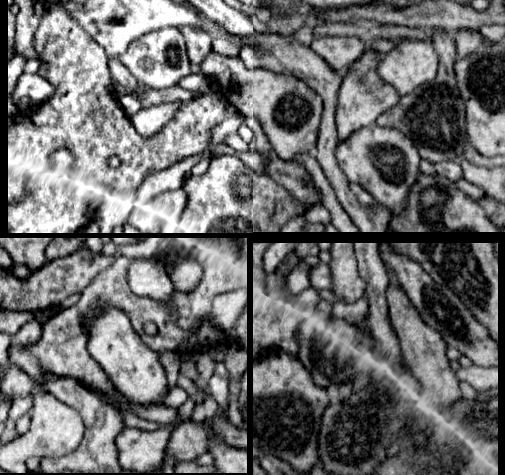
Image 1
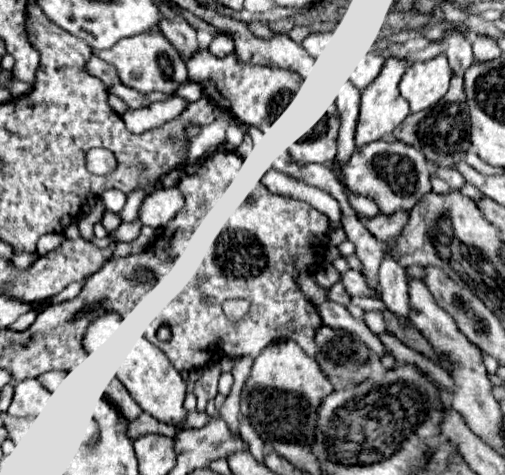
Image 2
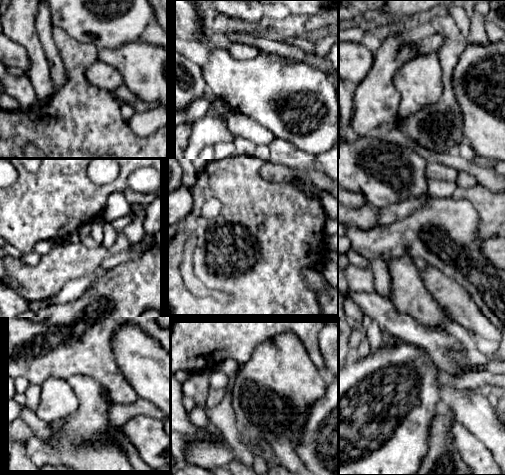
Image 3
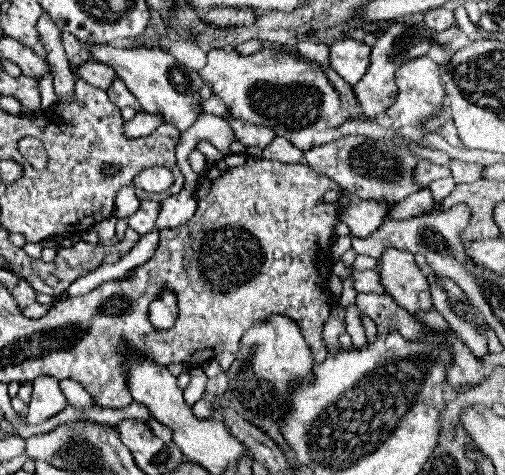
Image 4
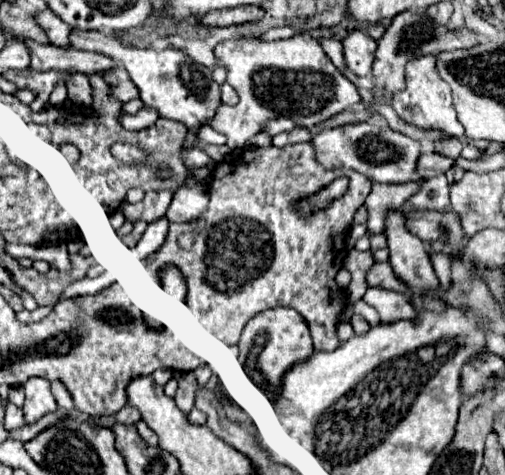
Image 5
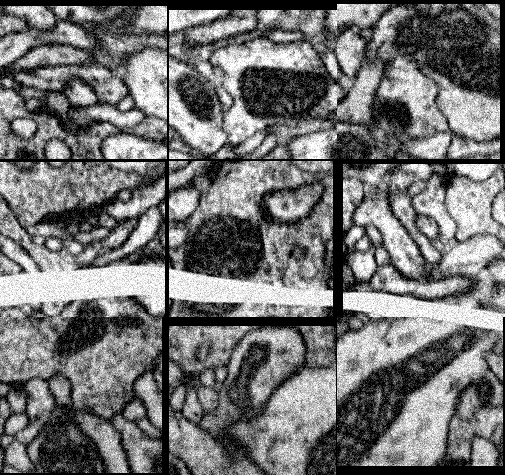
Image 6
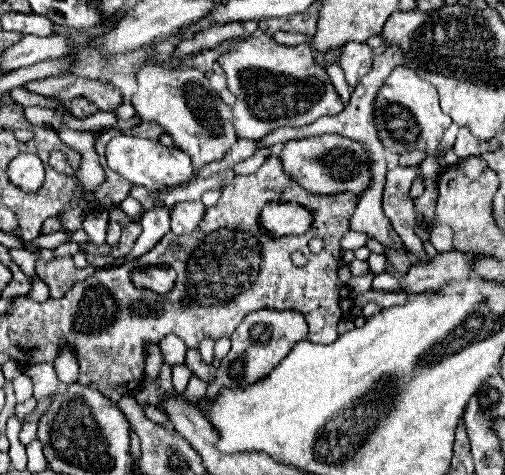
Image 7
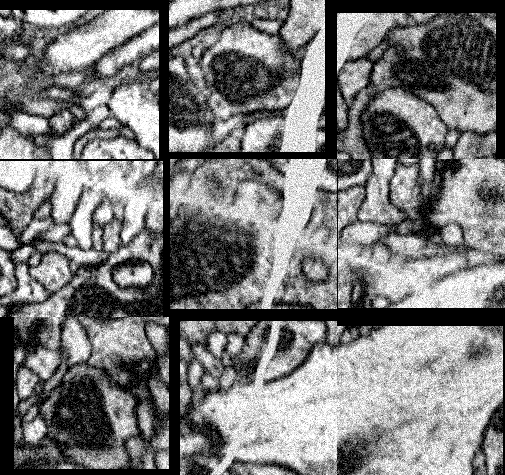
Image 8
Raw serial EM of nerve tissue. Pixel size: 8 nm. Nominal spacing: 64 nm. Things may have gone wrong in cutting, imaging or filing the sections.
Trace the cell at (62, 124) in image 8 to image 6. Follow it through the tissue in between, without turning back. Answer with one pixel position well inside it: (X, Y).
(79, 94)

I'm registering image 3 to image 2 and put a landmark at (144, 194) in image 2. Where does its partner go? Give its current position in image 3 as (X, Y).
(144, 200)

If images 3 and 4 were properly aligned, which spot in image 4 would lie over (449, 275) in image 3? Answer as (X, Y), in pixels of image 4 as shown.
(447, 275)

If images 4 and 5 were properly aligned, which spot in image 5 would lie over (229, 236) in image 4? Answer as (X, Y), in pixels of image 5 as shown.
(237, 228)

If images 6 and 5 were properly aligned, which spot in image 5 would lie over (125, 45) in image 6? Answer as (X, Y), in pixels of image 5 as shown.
(133, 45)

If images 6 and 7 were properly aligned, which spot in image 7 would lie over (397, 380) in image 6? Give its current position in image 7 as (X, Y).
(400, 378)

